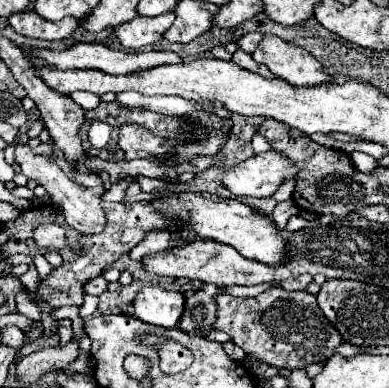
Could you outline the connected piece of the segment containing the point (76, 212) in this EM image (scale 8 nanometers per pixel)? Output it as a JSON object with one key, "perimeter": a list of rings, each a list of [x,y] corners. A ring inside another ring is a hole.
{"perimeter":[[[16,145],[16,163],[20,165],[22,173],[24,173],[28,179],[36,181],[38,185],[42,185],[42,187],[46,189],[46,193],[48,193],[50,199],[52,199],[52,205],[64,213],[64,219],[66,219],[66,223],[68,223],[72,229],[76,229],[76,231],[82,233],[82,235],[96,235],[96,233],[100,233],[100,231],[106,227],[104,209],[102,209],[102,205],[100,205],[100,195],[104,193],[104,187],[88,189],[88,187],[82,187],[82,185],[74,183],[74,181],[62,171],[60,165],[56,165],[52,159],[34,155],[28,145]]]}

